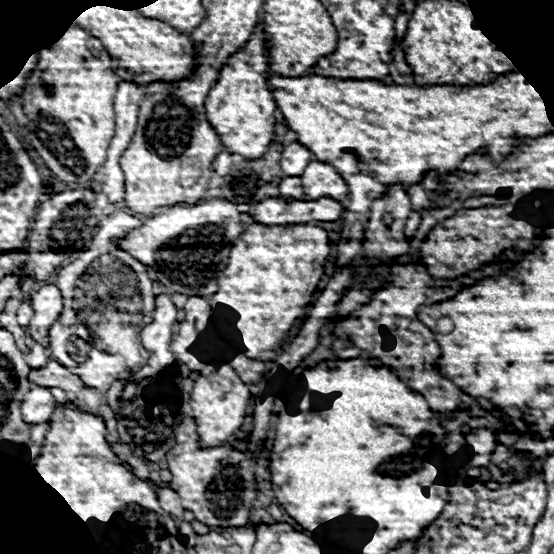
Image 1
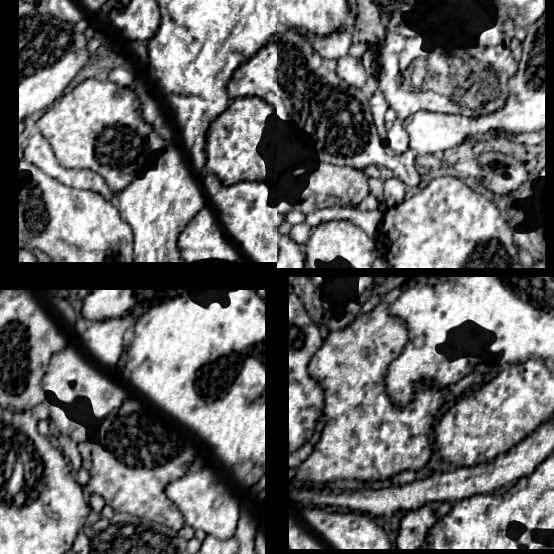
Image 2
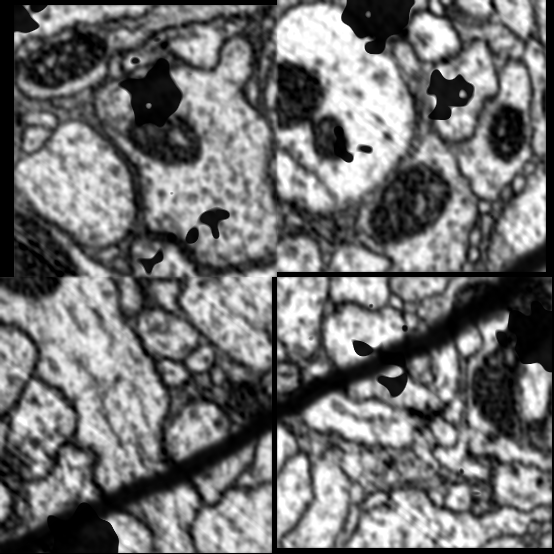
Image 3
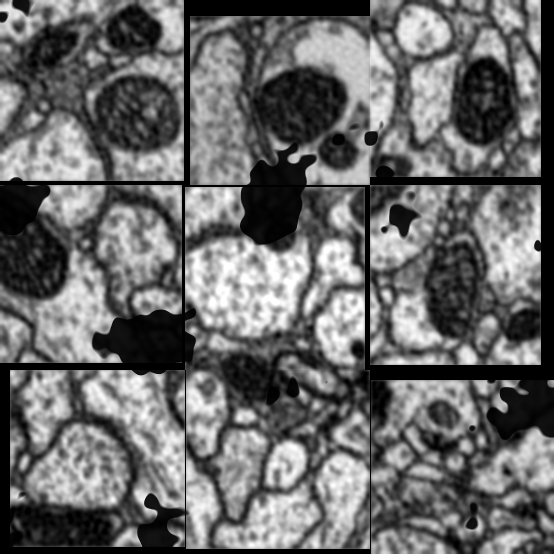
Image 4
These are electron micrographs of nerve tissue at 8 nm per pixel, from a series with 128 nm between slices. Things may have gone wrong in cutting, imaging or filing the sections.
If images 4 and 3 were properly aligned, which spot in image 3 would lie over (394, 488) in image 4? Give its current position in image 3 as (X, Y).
(383, 459)

